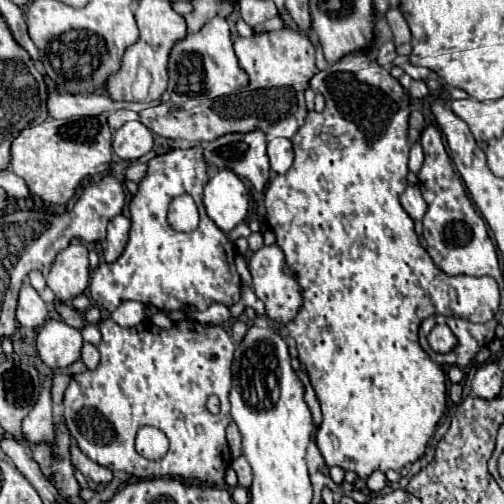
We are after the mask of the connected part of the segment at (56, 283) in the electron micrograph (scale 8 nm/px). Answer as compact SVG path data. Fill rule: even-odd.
M80 241L70 243L54 261L46 283L60 301L70 301L82 295L90 281L88 249Z

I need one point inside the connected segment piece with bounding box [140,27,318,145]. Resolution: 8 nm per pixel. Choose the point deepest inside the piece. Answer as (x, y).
(280, 64)

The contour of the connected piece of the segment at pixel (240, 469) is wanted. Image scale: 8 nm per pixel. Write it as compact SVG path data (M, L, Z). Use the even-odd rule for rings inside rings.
M240 455L238 459L234 459L234 461L232 461L232 467L234 467L236 475L238 475L240 485L242 485L244 489L248 489L248 487L250 487L250 483L252 483L252 469L250 469L250 465L248 465L246 457L244 457L244 455Z

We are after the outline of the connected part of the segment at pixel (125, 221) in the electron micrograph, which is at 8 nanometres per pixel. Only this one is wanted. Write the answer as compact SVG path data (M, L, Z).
M116 215L108 223L108 237L106 237L106 249L104 249L104 259L108 263L114 263L122 255L128 243L128 231L130 231L130 219L126 215Z

